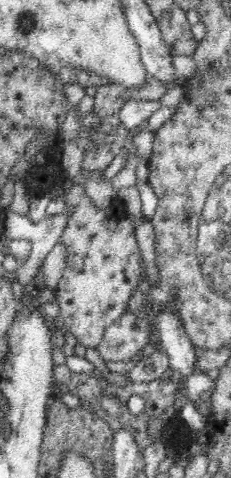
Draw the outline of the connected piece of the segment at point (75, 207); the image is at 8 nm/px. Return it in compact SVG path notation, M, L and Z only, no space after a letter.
M83 181L73 182L67 192L69 202L66 211L71 211L71 214L69 214L65 230L61 232L61 238L59 238L59 242L66 246L66 266L54 293L65 330L75 336L83 346L97 348L108 326L119 320L128 309L127 303L131 298L131 292L137 288L145 265L134 237L133 218L124 207L122 199L116 198L114 203L106 209L99 209L85 195L82 183Z

